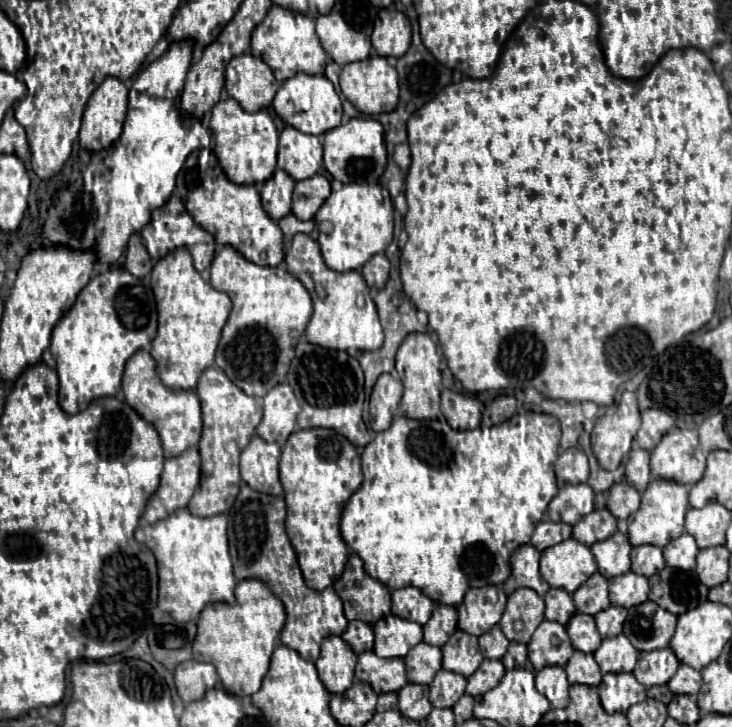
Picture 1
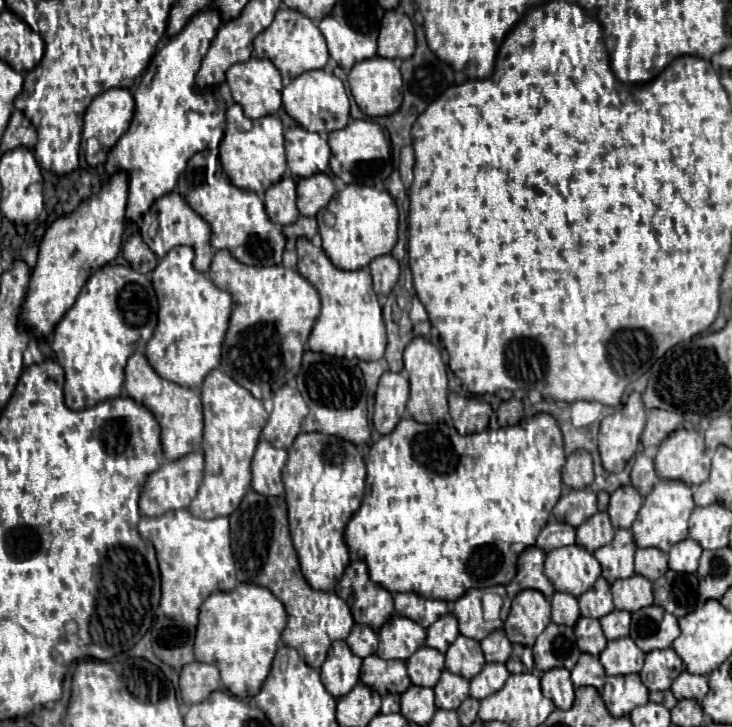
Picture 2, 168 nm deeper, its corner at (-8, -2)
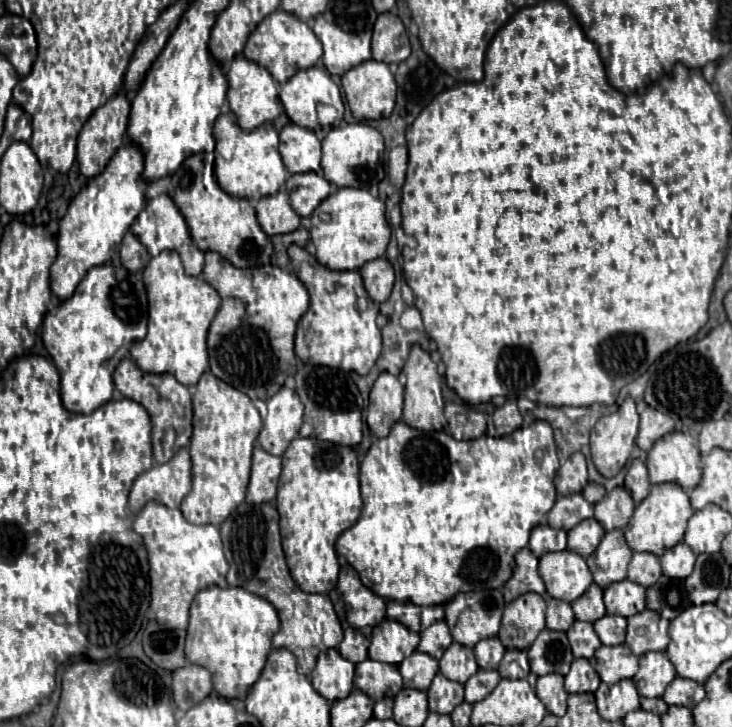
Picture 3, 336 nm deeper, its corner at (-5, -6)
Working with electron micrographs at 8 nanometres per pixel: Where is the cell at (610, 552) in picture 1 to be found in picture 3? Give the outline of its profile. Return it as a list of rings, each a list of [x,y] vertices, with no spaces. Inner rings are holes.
[[[610,530],[602,538],[596,552],[586,558],[586,562],[594,576],[594,582],[600,588],[606,588],[608,584],[620,582],[626,578],[626,568],[630,558],[632,558],[632,550],[626,544],[624,532]]]

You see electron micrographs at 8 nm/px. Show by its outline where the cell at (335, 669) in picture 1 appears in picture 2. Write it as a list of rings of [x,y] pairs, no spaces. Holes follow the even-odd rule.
[[[333,642],[327,660],[321,666],[321,682],[327,680],[327,692],[333,698],[345,696],[357,682],[361,672],[361,658],[351,652],[345,642]]]

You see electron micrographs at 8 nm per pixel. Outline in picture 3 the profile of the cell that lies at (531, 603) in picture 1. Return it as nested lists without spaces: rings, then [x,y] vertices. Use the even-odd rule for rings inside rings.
[[[528,592],[512,600],[502,616],[498,638],[502,640],[504,648],[518,648],[528,650],[536,636],[546,628],[544,622],[546,602],[542,596]]]

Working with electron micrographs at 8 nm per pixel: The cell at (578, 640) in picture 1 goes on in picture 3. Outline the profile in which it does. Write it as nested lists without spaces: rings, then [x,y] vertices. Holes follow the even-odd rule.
[[[576,620],[566,634],[568,634],[570,646],[572,646],[574,658],[588,658],[590,660],[594,656],[594,652],[602,646],[602,642],[596,636],[596,632],[594,632],[590,622]]]

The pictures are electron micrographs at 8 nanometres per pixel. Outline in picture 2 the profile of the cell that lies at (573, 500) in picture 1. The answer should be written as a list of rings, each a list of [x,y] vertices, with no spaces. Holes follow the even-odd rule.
[[[571,490],[569,494],[561,496],[557,506],[553,508],[553,516],[559,522],[567,522],[571,526],[583,524],[597,512],[597,496],[585,490]]]

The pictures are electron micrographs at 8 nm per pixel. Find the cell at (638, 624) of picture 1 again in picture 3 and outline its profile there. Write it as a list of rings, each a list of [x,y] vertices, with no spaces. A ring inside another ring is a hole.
[[[646,608],[628,618],[626,646],[636,656],[642,656],[646,652],[664,652],[668,644],[670,644],[668,620],[664,620],[658,612]]]

